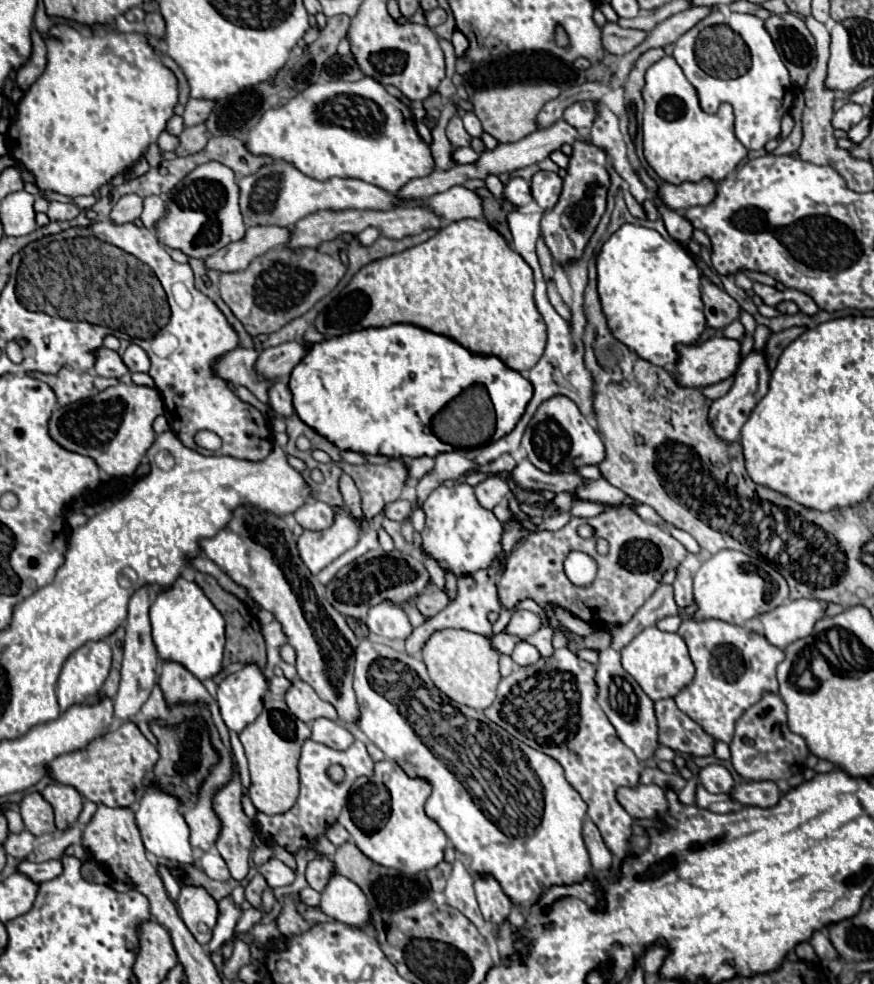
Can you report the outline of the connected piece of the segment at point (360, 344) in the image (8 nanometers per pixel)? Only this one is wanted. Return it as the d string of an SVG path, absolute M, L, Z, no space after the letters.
M393 324L387 328L365 328L337 338L307 346L305 358L293 368L289 390L297 416L317 434L333 442L339 450L363 454L383 454L391 458L419 458L449 452L455 447L441 442L431 432L431 418L453 398L473 384L481 382L487 390L496 413L494 441L513 430L533 396L533 386L519 372L505 366L495 356L475 356L455 340L417 328L413 324Z

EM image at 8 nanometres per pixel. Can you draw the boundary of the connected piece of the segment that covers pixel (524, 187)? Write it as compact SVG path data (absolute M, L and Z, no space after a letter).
M513 178L509 180L509 184L505 184L503 188L503 204L511 204L511 206L523 206L527 202L531 202L531 188L529 182L525 182L523 178Z

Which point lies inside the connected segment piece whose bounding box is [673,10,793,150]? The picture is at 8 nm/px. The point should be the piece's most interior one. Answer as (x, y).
(763, 95)

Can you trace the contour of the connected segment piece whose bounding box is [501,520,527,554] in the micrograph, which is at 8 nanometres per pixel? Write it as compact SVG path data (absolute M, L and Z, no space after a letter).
M511 522L511 524L507 524L505 526L505 534L503 534L503 550L505 550L505 554L511 554L511 550L515 548L515 544L523 538L523 536L527 536L527 532L521 528L521 524L519 522Z

